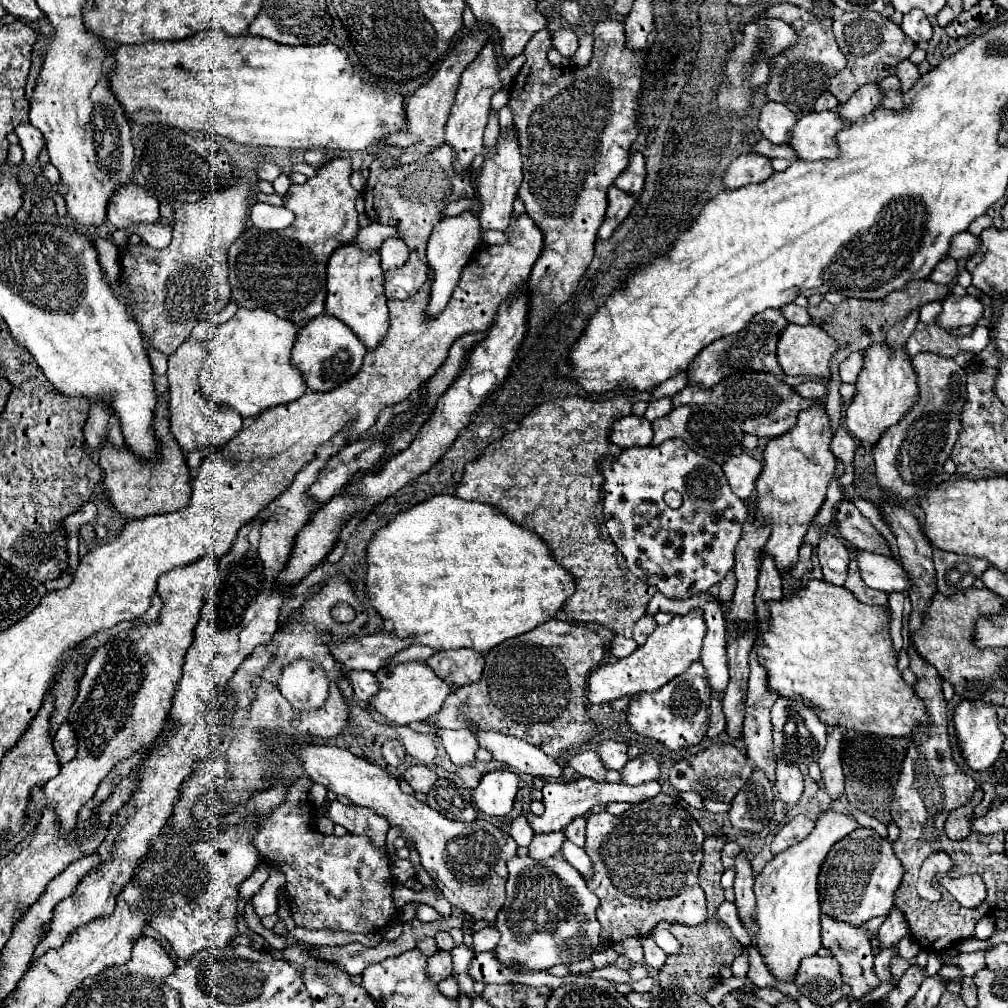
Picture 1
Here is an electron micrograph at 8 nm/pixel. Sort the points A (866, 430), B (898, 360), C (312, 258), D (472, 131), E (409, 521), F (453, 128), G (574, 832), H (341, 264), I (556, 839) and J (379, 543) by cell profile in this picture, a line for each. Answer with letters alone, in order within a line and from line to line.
A B
C
D F
E J
G
H
I

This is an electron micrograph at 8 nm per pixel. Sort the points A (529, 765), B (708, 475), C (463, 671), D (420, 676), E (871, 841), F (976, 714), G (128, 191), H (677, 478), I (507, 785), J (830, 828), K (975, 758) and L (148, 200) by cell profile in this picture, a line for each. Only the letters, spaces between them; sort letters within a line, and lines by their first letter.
A
B H
C
D
E
F K
G L
I
J

